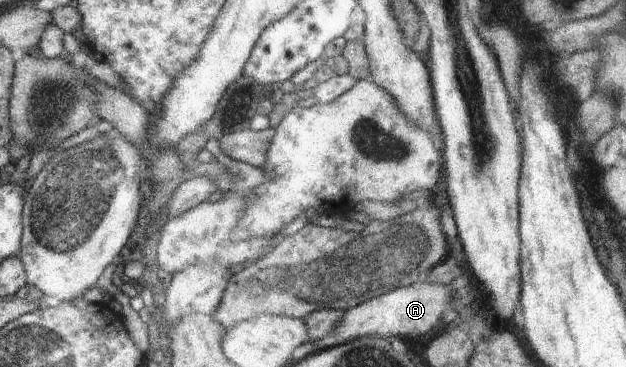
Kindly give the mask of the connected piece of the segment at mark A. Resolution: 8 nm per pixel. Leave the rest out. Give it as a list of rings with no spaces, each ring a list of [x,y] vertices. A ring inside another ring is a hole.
[[[425,279],[411,285],[395,288],[383,295],[366,299],[361,304],[346,309],[342,317],[333,328],[330,335],[344,343],[363,336],[408,336],[408,334],[428,334],[440,318],[452,315],[453,291],[449,285],[429,283]]]

